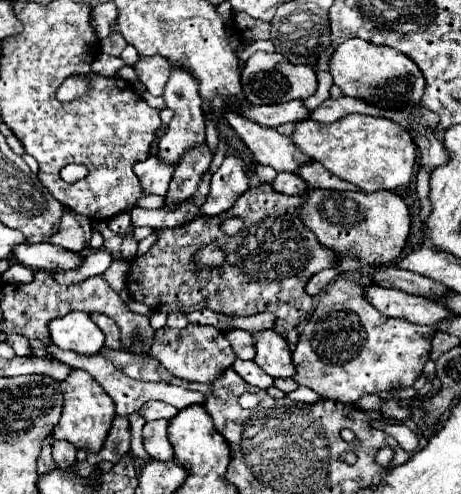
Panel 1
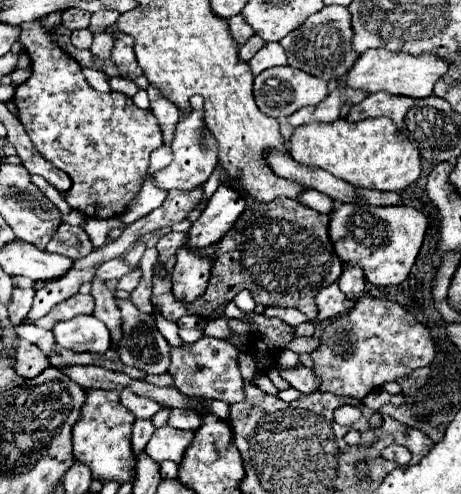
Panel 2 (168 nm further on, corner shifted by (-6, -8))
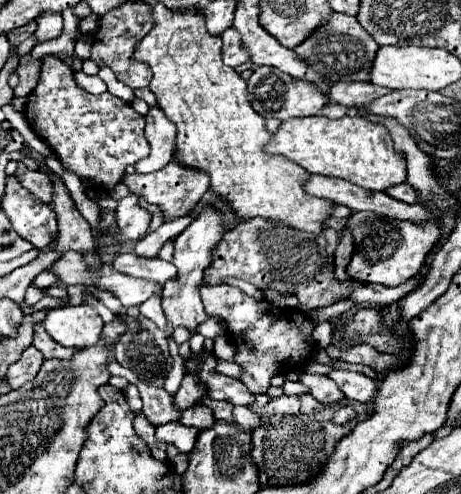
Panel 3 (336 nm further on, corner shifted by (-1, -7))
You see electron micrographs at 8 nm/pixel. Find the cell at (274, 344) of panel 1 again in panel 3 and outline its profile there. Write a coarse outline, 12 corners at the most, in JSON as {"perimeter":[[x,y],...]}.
{"perimeter":[[301,373],[309,393],[327,405],[345,395],[329,377]]}

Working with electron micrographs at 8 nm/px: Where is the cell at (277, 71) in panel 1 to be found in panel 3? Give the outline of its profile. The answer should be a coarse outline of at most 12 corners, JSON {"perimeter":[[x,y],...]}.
{"perimeter":[[257,67],[249,103],[279,121],[317,115],[327,99],[307,81]]}

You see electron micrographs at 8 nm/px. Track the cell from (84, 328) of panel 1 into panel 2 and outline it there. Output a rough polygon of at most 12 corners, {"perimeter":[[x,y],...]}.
{"perimeter":[[94,316],[54,326],[56,342],[72,352],[104,354],[108,328]]}

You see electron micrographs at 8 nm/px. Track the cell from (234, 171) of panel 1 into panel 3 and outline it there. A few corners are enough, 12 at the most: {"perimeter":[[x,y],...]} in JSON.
{"perimeter":[[205,211],[175,239],[177,279],[163,311],[193,335],[207,319],[203,271],[223,237],[221,213]]}

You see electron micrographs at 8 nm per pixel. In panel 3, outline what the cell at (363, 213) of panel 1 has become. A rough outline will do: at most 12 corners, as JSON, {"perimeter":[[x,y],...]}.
{"perimeter":[[355,213],[347,273],[401,285],[441,239],[435,223]]}

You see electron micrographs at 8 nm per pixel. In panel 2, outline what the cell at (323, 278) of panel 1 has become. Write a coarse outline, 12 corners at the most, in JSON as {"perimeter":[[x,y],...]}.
{"perimeter":[[338,284],[324,286],[316,294],[318,320],[348,312],[354,302]]}

